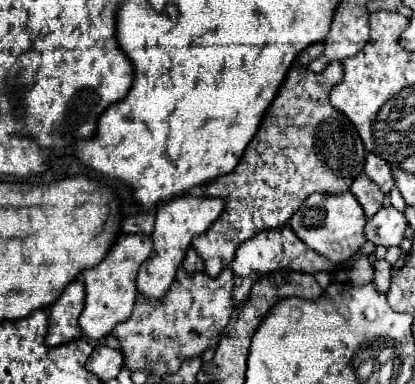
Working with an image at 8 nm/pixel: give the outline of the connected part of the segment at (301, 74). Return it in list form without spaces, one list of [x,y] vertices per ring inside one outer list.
[[[294,60],[278,96],[270,104],[262,126],[246,146],[238,166],[208,184],[206,196],[220,196],[224,210],[216,224],[192,240],[204,260],[204,270],[216,278],[230,266],[236,248],[268,228],[280,228],[312,192],[340,194],[350,188],[364,168],[366,150],[352,122],[328,102],[330,90],[342,80],[340,62],[330,62],[324,72],[308,72]]]

